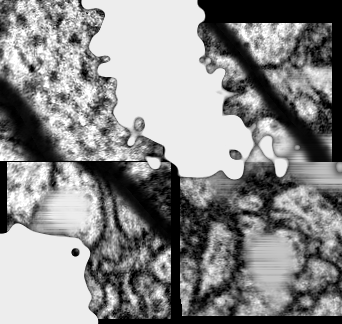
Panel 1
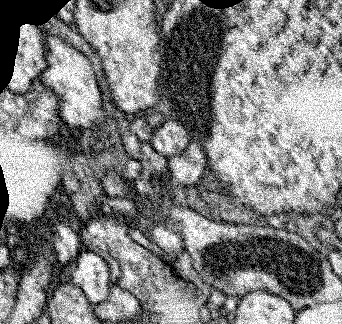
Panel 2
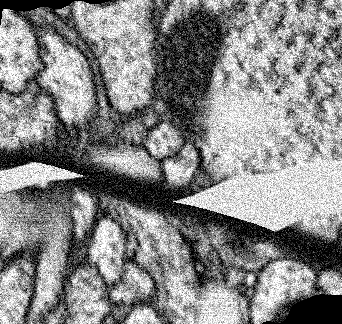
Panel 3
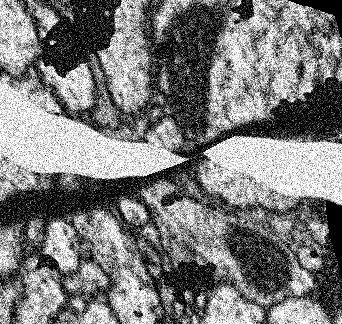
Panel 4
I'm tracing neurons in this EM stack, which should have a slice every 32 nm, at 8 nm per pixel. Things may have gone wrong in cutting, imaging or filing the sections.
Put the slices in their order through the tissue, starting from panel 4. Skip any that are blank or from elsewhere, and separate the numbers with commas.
4, 1, 3, 2

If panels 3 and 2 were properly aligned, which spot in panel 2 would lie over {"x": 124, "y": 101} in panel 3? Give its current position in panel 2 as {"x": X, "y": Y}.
{"x": 128, "y": 103}

